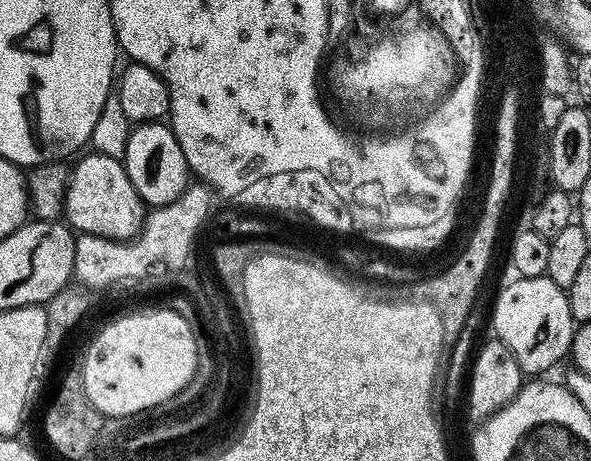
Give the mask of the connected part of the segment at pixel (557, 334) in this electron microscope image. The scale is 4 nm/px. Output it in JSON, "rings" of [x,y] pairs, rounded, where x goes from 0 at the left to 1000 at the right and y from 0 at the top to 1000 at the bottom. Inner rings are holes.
{"rings":[[[875,601],[863,618],[854,618],[841,636],[841,655],[834,662],[834,714],[839,738],[848,740],[861,755],[865,770],[878,787],[883,811],[922,813],[934,792],[958,781],[963,755],[970,742],[973,698],[966,683],[966,666],[958,629],[948,627],[932,614],[929,601]]]}

